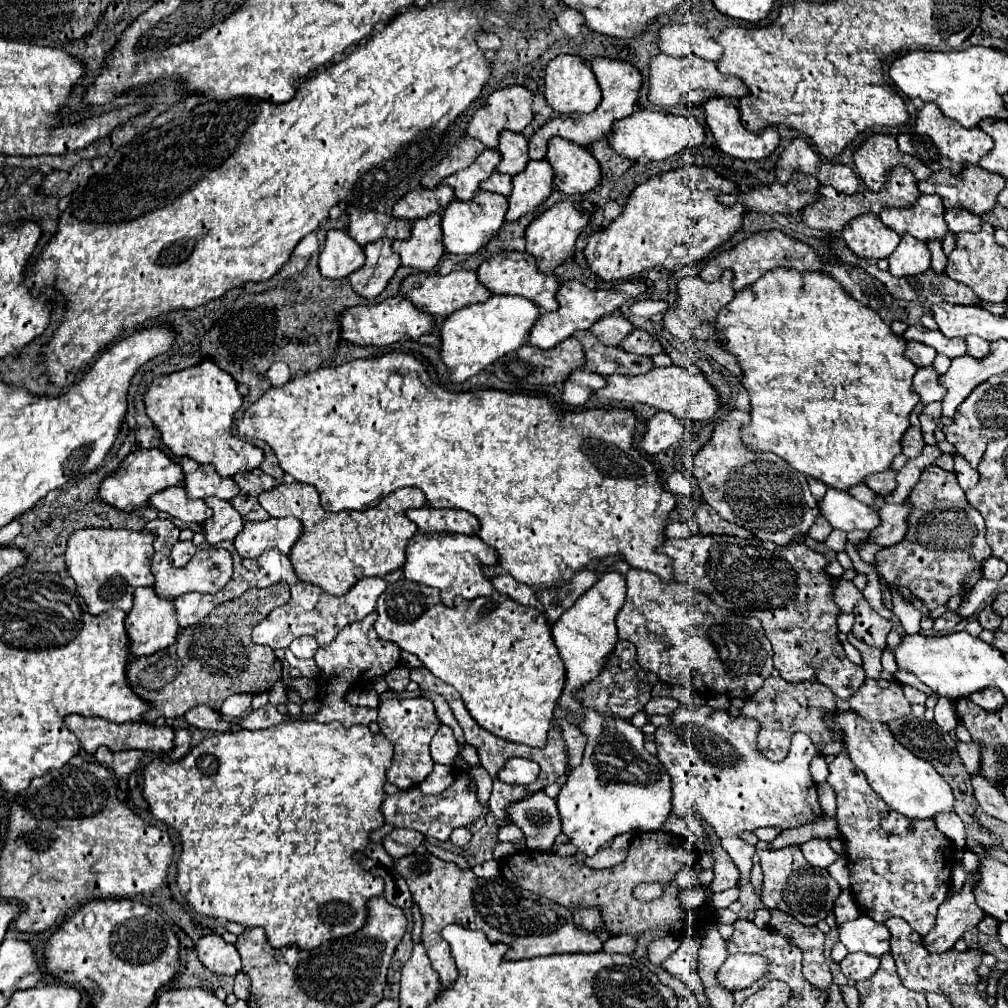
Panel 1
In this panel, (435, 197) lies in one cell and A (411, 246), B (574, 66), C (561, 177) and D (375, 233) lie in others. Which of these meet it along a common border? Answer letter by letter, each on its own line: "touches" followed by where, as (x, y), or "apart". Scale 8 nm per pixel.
A: touches (426, 215)
B: apart
C: apart
D: touches (400, 218)

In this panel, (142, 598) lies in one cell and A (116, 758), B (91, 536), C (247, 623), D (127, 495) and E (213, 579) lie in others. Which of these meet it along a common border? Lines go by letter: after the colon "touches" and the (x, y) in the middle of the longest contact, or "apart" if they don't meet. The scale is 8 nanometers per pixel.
A: apart
B: touches (133, 594)
C: touches (159, 650)
D: apart
E: touches (159, 596)

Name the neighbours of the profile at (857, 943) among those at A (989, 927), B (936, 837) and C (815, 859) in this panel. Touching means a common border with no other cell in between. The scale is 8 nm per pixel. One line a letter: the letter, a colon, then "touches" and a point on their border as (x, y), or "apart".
A: apart
B: touches (871, 918)
C: apart

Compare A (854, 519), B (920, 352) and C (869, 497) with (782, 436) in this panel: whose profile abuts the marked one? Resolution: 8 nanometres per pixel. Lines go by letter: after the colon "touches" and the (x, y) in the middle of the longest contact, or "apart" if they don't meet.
A: touches (837, 490)
B: touches (907, 356)
C: touches (855, 484)

